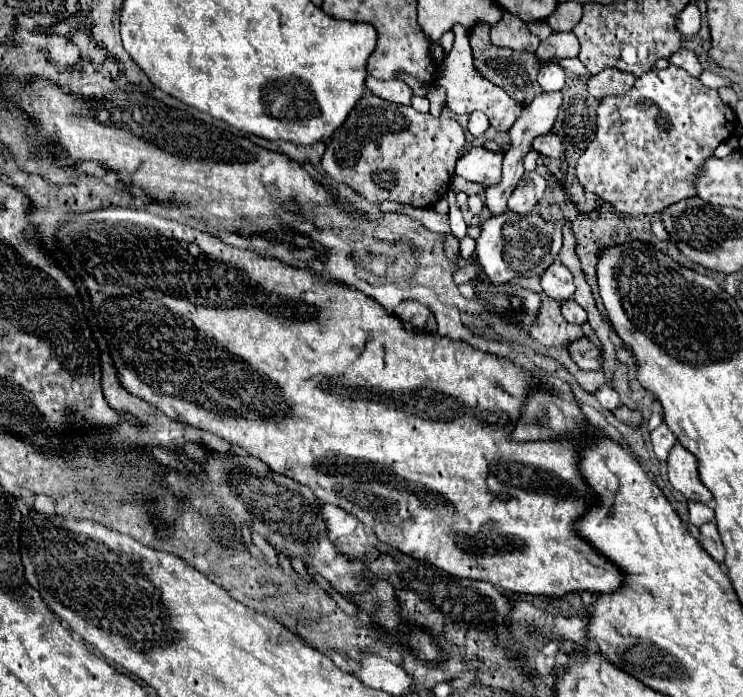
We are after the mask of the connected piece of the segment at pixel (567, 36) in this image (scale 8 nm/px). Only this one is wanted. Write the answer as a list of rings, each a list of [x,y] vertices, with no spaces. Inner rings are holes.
[[[553,32],[549,38],[541,40],[537,52],[541,62],[549,62],[551,56],[557,58],[573,58],[579,54],[579,42],[573,32]]]

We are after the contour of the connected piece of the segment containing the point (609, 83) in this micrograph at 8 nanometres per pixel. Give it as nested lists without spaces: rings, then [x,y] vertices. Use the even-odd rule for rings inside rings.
[[[615,68],[601,70],[597,76],[589,78],[589,94],[597,100],[603,100],[607,96],[621,96],[625,94],[635,82],[633,74],[619,72]]]

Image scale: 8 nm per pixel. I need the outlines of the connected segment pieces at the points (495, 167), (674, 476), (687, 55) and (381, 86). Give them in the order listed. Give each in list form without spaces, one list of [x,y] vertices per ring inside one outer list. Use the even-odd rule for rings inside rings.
[[[475,146],[457,162],[457,174],[469,182],[479,182],[485,188],[500,182],[503,153],[491,152],[483,146]]]
[[[675,442],[675,446],[669,452],[667,472],[671,486],[683,496],[687,496],[689,500],[711,504],[713,494],[699,478],[699,462],[689,450],[681,446],[681,442]]]
[[[687,48],[677,50],[677,52],[669,58],[669,62],[671,62],[673,66],[679,66],[679,68],[687,70],[691,76],[699,76],[701,70],[703,70],[703,66],[699,64],[697,56],[695,56],[691,50],[687,50]]]
[[[367,76],[367,90],[373,92],[375,96],[387,100],[387,102],[395,102],[395,104],[411,104],[413,98],[413,90],[401,82],[401,80],[377,80],[373,76]]]

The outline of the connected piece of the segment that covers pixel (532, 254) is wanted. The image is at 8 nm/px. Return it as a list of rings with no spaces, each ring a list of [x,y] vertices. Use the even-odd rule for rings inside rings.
[[[505,212],[489,216],[481,224],[481,236],[477,238],[477,260],[483,266],[491,282],[511,282],[519,276],[543,274],[551,266],[561,248],[561,222],[547,222],[539,214],[513,214]]]

